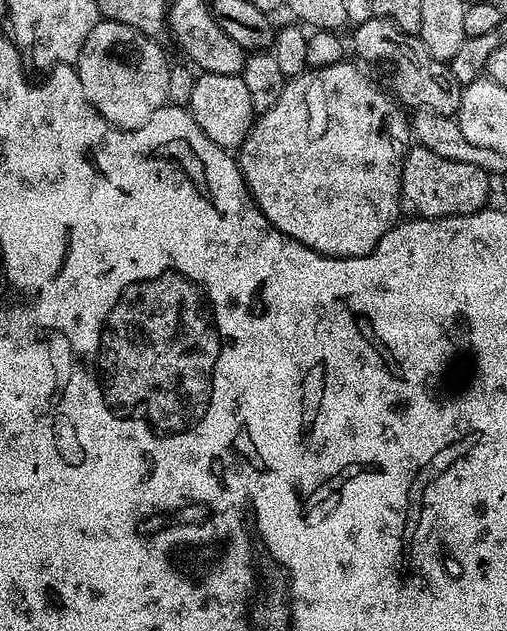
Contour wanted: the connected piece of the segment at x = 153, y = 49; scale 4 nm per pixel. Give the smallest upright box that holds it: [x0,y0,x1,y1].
[76,18,171,132]

